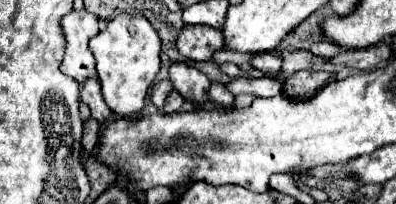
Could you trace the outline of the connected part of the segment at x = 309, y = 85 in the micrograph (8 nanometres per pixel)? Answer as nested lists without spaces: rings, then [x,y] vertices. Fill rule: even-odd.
[[[312,68],[298,70],[286,80],[284,94],[290,96],[290,98],[308,98],[316,90],[324,88],[330,80],[332,80],[330,72],[318,72],[318,70],[312,70]]]

